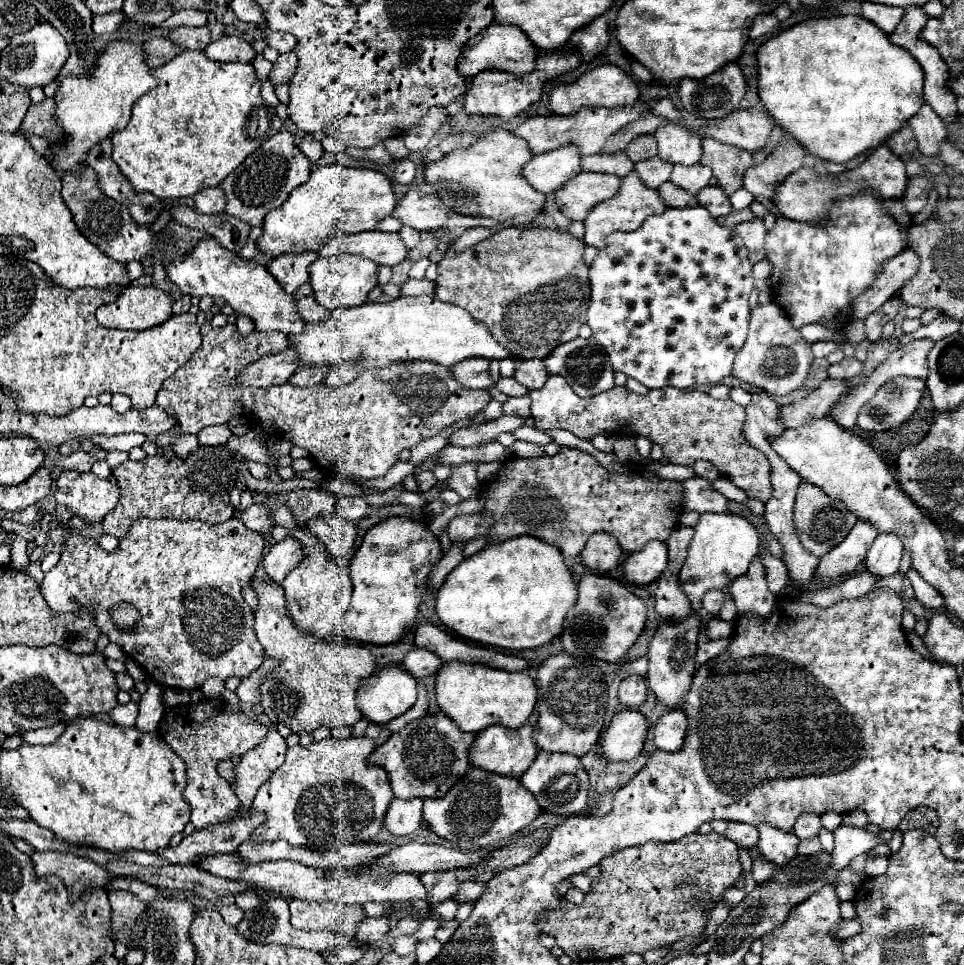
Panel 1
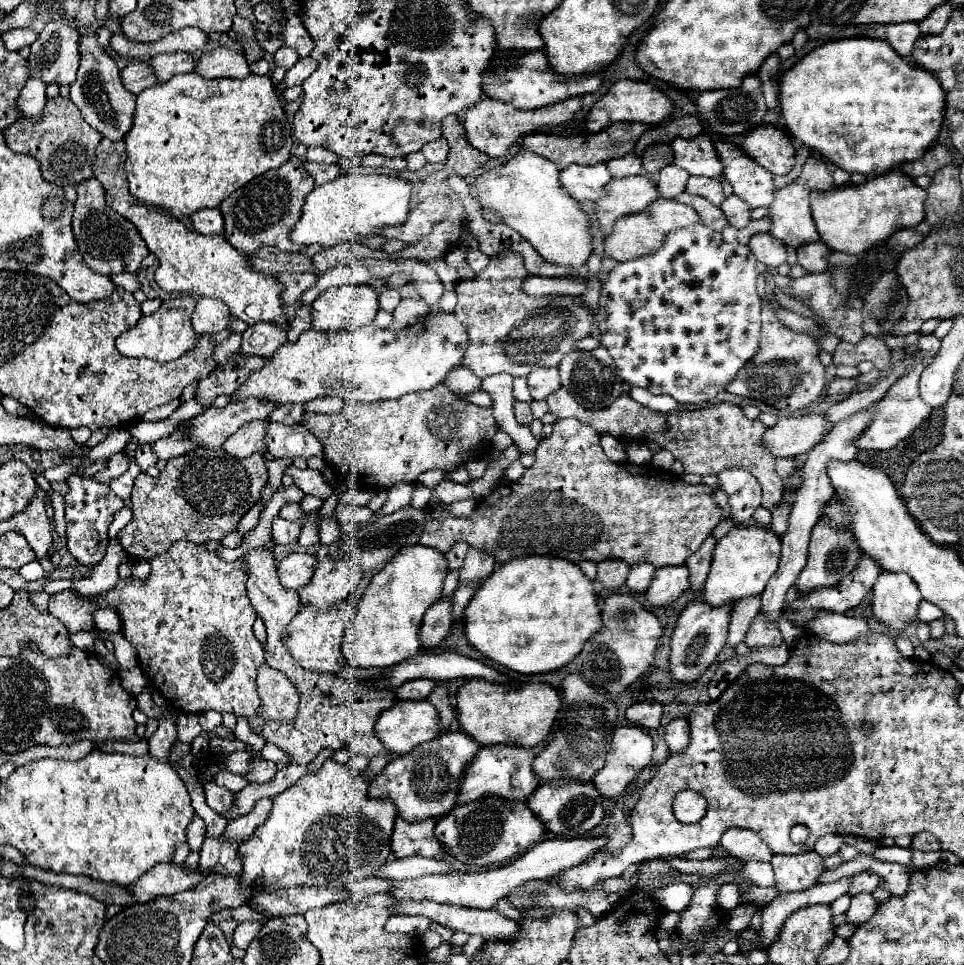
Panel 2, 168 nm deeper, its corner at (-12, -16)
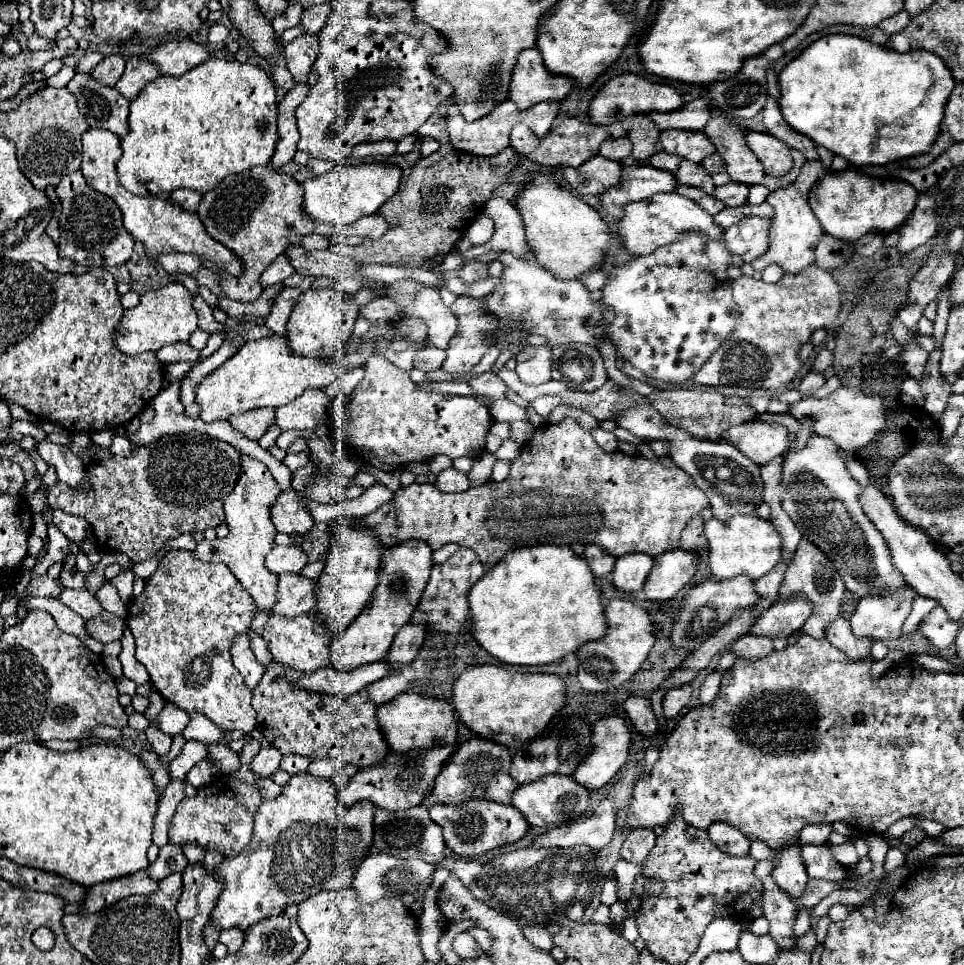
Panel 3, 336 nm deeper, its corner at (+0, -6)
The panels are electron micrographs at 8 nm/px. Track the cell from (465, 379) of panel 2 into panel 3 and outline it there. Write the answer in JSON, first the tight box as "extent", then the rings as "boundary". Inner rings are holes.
{"extent":[414,346,446,372],"boundary":[[[426,346],[424,350],[420,350],[420,354],[416,354],[416,362],[414,366],[422,372],[434,372],[434,370],[440,370],[440,366],[444,364],[446,360],[446,352],[436,348],[436,346]]]}

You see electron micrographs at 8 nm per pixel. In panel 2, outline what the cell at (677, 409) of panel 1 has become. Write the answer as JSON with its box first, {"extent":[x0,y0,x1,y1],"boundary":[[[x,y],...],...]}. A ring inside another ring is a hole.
{"extent":[546,388,784,510],"boundary":[[[566,388],[552,392],[552,396],[548,396],[546,402],[556,418],[574,416],[580,422],[590,424],[596,432],[612,434],[622,442],[654,440],[660,448],[670,450],[672,456],[684,464],[686,474],[706,476],[706,474],[718,474],[726,466],[746,468],[750,474],[758,478],[762,486],[762,506],[768,510],[772,510],[782,498],[784,482],[780,480],[780,476],[776,476],[776,458],[760,442],[766,426],[760,420],[746,418],[742,408],[736,404],[720,402],[698,410],[674,410],[664,414],[638,404],[636,400],[632,400],[630,394],[622,394],[604,410],[586,410],[572,398],[572,394]]]}

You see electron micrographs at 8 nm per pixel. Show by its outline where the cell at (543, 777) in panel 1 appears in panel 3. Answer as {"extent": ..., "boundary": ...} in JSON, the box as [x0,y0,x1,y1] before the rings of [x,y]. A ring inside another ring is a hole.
{"extent":[512,774,590,828],"boundary":[[[546,774],[536,782],[520,784],[512,798],[512,806],[516,806],[524,814],[530,826],[538,826],[538,828],[550,828],[550,826],[574,822],[586,812],[588,804],[590,804],[588,790],[582,784],[578,784],[572,776],[564,776],[564,774]]]}

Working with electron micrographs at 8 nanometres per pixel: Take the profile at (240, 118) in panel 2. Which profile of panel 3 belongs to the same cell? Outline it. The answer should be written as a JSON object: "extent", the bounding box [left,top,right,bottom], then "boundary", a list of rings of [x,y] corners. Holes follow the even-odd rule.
{"extent":[116,58,278,196],"boundary":[[[210,58],[208,62],[188,70],[184,76],[158,76],[142,88],[136,100],[130,102],[128,134],[120,140],[122,156],[116,162],[120,184],[128,192],[140,196],[168,196],[178,188],[206,194],[228,174],[270,162],[278,140],[276,114],[274,82],[262,68],[252,64]]]}

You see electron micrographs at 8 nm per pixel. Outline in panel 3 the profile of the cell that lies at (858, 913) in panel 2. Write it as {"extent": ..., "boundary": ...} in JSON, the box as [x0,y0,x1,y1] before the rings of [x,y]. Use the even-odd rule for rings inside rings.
{"extent":[828,904,850,922],"boundary":[[[834,904],[834,906],[830,908],[830,912],[828,912],[828,916],[830,916],[834,922],[846,920],[848,914],[850,914],[850,908],[848,908],[846,904]]]}

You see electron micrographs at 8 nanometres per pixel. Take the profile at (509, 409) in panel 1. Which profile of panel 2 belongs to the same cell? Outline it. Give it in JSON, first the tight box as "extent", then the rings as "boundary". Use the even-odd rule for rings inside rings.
{"extent":[514,402,534,424],"boundary":[[[514,402],[514,416],[516,416],[516,420],[520,422],[520,424],[530,424],[532,420],[534,420],[534,416],[532,416],[532,410],[530,410],[530,402]]]}

